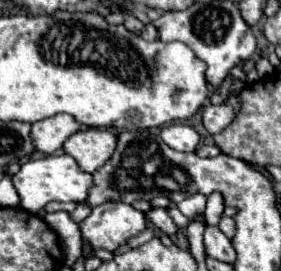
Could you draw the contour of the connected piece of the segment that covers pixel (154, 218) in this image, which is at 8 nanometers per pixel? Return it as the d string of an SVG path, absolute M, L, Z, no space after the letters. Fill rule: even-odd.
M150 209L150 211L146 211L144 213L146 217L148 217L148 221L152 221L152 225L154 227L158 227L160 231L164 231L166 235L174 235L176 233L176 225L174 225L174 221L170 219L170 215L168 215L168 211L166 209Z

